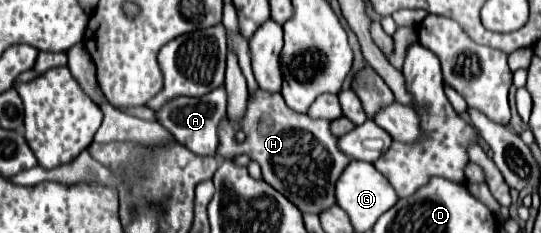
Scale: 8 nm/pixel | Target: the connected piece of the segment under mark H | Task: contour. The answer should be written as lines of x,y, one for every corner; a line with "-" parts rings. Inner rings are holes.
256,90
248,92
248,106
242,120
234,122
226,116
220,122
216,154
224,160
240,154
250,156
250,160
260,164
264,180
298,206
300,212
318,214
336,204
334,184
350,162
350,158
338,150
338,138
332,136
328,126
328,120
314,120
288,108
278,92
-
238,130
246,134
244,142
236,142
234,134

